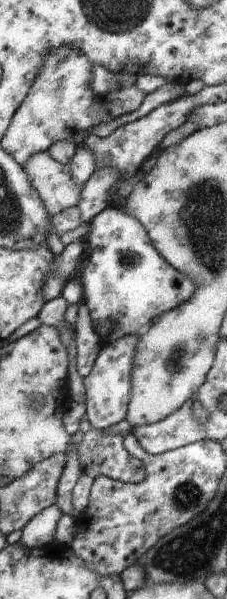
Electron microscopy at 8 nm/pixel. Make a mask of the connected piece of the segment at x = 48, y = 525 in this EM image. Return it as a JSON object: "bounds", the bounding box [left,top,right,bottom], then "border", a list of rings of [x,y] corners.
{"bounds":[21,505,62,548],"border":[[[53,505],[38,513],[22,529],[21,543],[27,548],[45,548],[55,544],[55,530],[62,511]]]}

